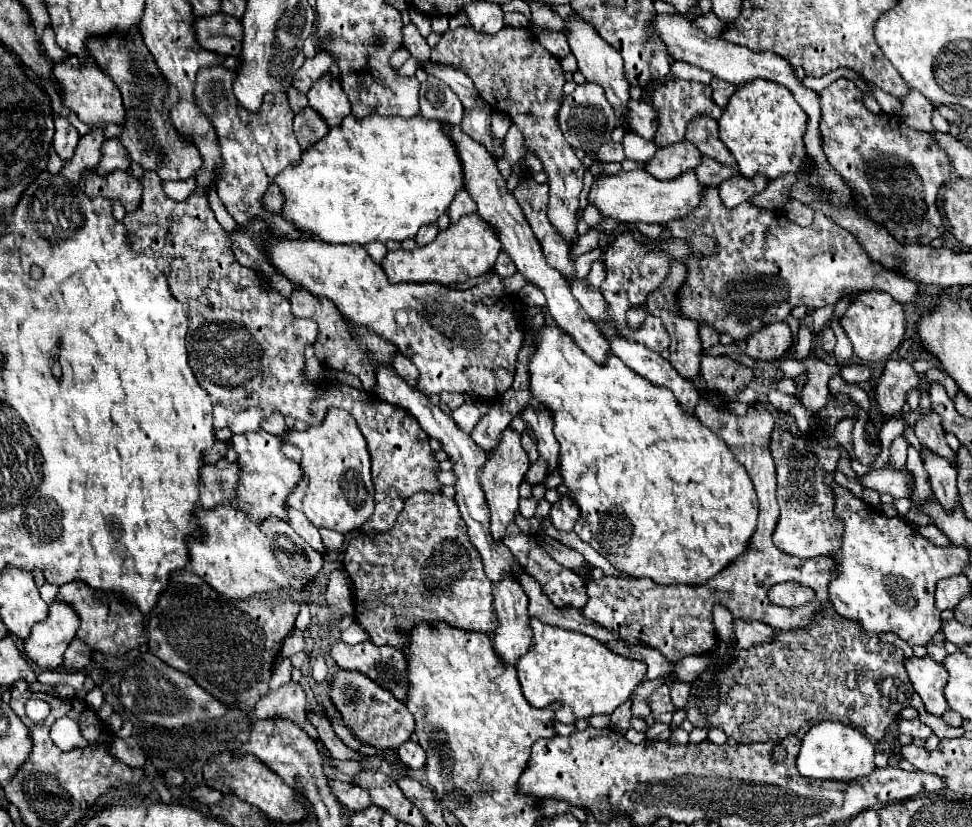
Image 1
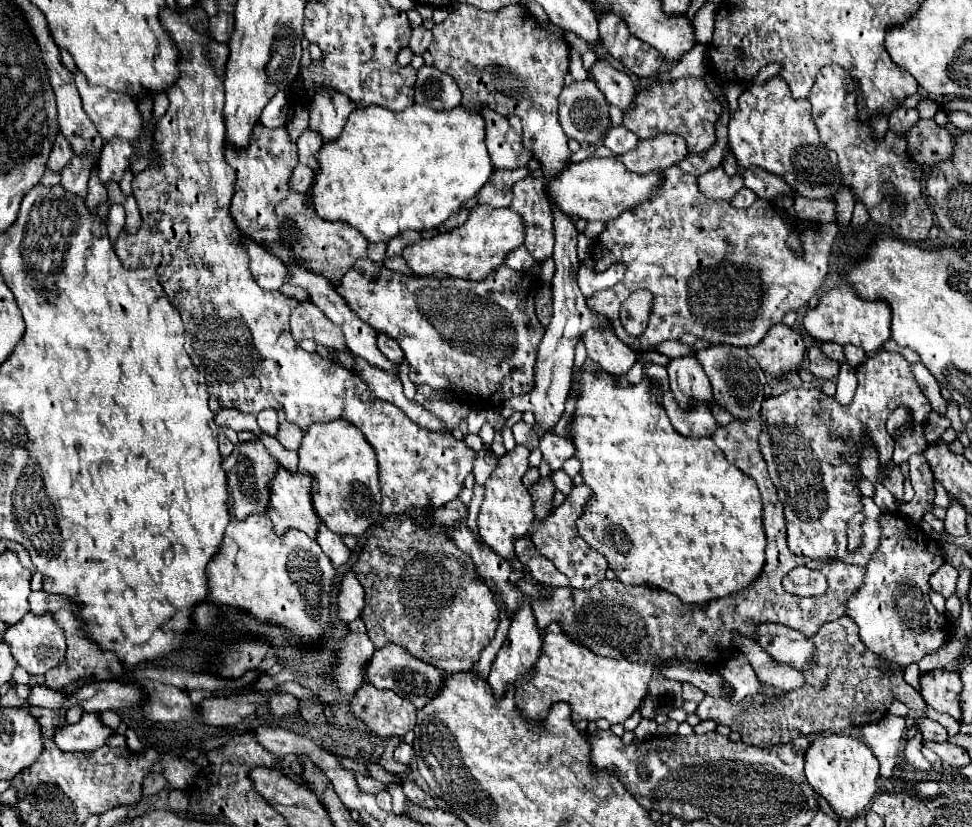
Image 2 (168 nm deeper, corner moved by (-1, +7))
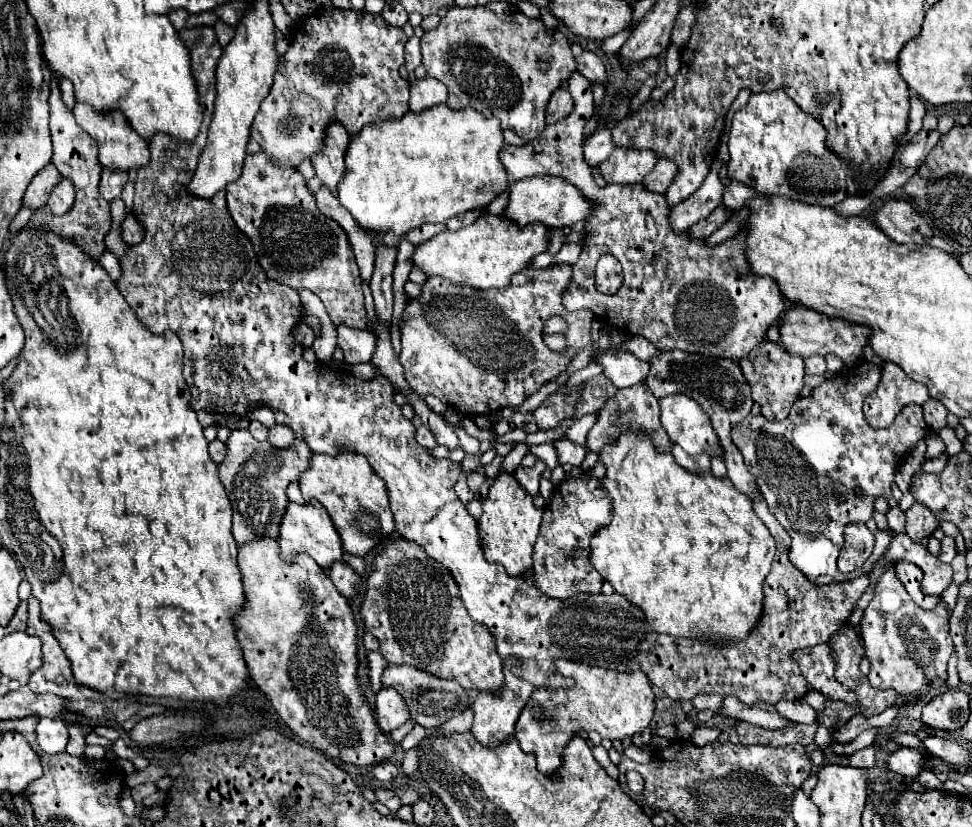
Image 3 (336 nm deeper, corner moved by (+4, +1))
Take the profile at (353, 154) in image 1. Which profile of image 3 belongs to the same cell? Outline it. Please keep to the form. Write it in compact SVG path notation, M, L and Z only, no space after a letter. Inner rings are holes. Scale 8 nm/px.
M436 105L420 113L408 111L394 121L376 121L374 125L366 125L358 137L350 137L344 155L346 169L338 183L338 201L368 233L386 233L386 229L394 229L398 237L404 237L410 229L420 225L446 223L450 217L468 209L486 207L508 189L510 183L498 159L502 145L500 121L496 117L486 119L474 109L454 111L448 105Z

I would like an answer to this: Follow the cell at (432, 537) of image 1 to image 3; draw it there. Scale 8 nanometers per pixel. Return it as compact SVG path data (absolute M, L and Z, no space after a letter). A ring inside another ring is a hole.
M396 537L380 555L374 557L372 573L366 579L364 601L360 605L360 619L364 629L378 639L378 651L388 663L412 665L436 677L452 679L468 691L496 691L504 685L502 661L498 661L498 653L494 653L494 637L490 637L482 625L474 625L474 621L470 621L470 615L460 601L458 583L450 577L450 571L442 569L436 561L430 561L426 551L420 545L414 545L414 541Z

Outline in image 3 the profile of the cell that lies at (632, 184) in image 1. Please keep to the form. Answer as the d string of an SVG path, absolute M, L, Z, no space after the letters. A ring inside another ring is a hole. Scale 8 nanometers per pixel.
M528 177L512 183L510 189L512 195L504 215L514 219L518 225L540 221L550 229L570 227L578 221L586 221L586 217L590 217L590 213L594 211L594 203L584 197L580 189L576 189L576 185L570 185L570 181L562 177Z

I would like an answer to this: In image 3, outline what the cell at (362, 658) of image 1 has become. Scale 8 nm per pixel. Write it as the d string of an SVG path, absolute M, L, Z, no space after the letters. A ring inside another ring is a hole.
M388 665L382 673L382 687L384 689L396 689L404 697L404 701L410 709L410 717L426 729L440 727L450 717L464 711L466 703L470 705L470 695L466 699L466 689L462 689L458 683L446 681L446 679L442 681L440 677L434 677L432 673L414 669L410 665Z

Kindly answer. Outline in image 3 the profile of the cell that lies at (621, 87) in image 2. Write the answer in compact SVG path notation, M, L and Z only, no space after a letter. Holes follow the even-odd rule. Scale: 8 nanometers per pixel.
M584 51L582 57L576 59L576 63L578 63L576 69L578 69L584 77L588 77L588 79L594 81L594 83L606 85L606 67L604 67L604 63L602 63L602 59L600 59L598 55L594 55L594 53L590 53L590 51Z

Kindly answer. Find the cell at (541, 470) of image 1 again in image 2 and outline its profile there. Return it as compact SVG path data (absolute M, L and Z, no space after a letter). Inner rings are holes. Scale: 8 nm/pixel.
M553 431L543 433L539 437L539 449L543 453L543 459L549 461L549 465L551 465L553 471L561 469L563 463L575 455L573 441L567 439L567 437L561 437L561 435L553 433Z

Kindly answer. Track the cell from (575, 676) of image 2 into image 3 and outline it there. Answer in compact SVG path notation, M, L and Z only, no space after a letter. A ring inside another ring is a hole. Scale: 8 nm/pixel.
M554 661L554 667L562 677L572 677L574 685L570 689L544 689L534 695L534 699L522 709L518 721L516 721L516 739L522 745L522 749L536 755L538 769L542 773L554 773L562 765L562 749L570 741L570 737L578 731L598 731L602 737L608 739L624 739L628 735L634 735L636 731L642 731L650 725L654 715L654 693L650 687L650 681L640 671L634 673L618 673L614 669L602 669L578 661Z

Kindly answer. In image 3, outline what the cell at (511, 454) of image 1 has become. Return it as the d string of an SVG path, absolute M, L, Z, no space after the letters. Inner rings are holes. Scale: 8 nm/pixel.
M500 473L484 499L484 513L478 519L480 537L484 543L484 557L490 563L502 563L506 573L520 577L526 569L532 567L532 547L538 537L538 527L542 521L542 507L536 507L528 491L522 489L514 473Z

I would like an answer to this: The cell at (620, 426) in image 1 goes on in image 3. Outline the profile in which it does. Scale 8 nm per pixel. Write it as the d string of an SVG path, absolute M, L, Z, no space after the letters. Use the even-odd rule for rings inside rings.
M622 431L616 443L598 451L598 461L606 469L600 489L610 495L614 513L612 521L590 539L590 561L602 579L638 605L658 633L704 637L712 643L746 639L762 613L762 583L776 553L776 541L756 517L752 501L742 497L728 477L714 477L712 471L696 475L682 469L672 453L656 451L646 431Z

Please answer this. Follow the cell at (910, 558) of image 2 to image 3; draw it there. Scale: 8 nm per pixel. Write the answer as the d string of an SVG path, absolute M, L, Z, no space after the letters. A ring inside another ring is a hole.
M884 561L884 573L860 621L860 637L864 641L866 659L870 661L870 685L874 689L894 689L906 697L920 691L924 685L942 687L946 683L948 659L954 651L948 617L950 613L944 603L938 603L934 611L920 609L898 579L896 561Z

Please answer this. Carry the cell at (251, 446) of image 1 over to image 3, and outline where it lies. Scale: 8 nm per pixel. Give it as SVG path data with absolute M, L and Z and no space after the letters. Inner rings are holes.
M308 501L308 503L294 503L286 505L286 513L282 517L282 525L278 531L278 545L284 561L290 561L294 553L308 553L322 569L328 569L334 561L342 559L342 543L340 537L326 513L326 509L318 501Z

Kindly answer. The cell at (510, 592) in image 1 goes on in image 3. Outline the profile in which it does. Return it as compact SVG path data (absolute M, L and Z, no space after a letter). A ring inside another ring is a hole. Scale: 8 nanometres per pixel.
M506 665L502 689L498 689L498 693L478 693L472 703L472 709L474 709L472 733L474 733L474 737L482 745L498 745L500 741L504 741L510 733L514 733L516 719L518 719L520 711L524 709L524 705L528 703L532 691L534 691L534 685L530 685L528 681L522 681L518 675L512 673L510 665Z

